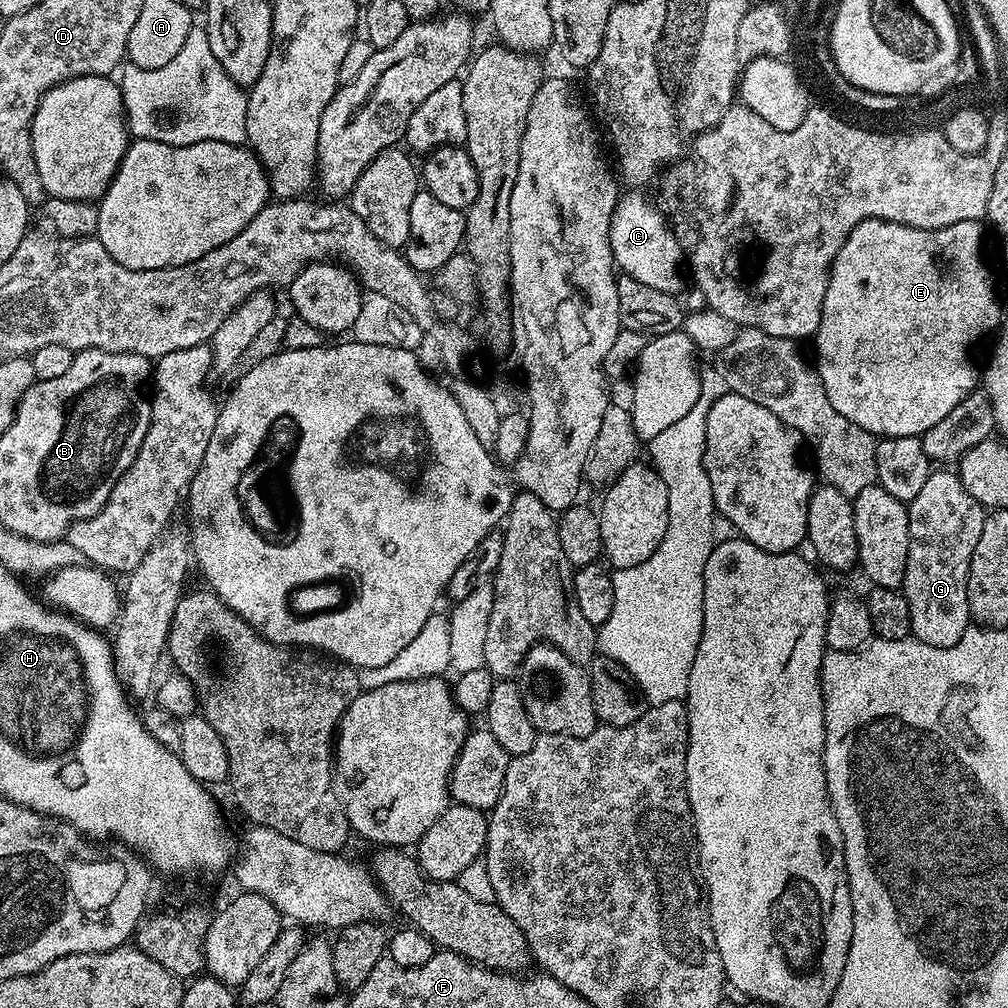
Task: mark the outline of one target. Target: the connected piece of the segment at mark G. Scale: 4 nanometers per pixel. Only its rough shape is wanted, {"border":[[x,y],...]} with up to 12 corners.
{"border":[[952,470],[908,504],[911,635],[954,646],[986,509]]}

